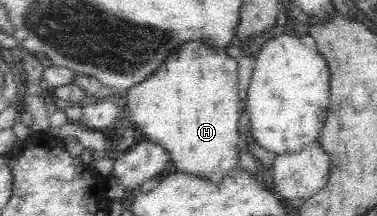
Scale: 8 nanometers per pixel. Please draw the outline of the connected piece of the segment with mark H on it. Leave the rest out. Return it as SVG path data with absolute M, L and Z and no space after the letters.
M187 40L186 42L181 42L179 45L174 47L174 50L171 50L166 55L166 58L154 69L152 74L149 74L139 83L133 84L133 87L130 87L122 93L124 98L127 100L126 105L127 109L129 109L129 121L143 130L147 140L157 142L159 146L165 148L165 150L171 154L171 161L175 166L176 171L191 172L191 174L205 176L205 178L211 178L211 180L218 180L225 174L228 174L233 166L237 166L237 155L241 148L240 139L238 138L239 130L237 128L237 122L239 121L237 78L237 59L227 55L226 49L215 48L215 46L211 46L209 42L205 42L205 40Z

